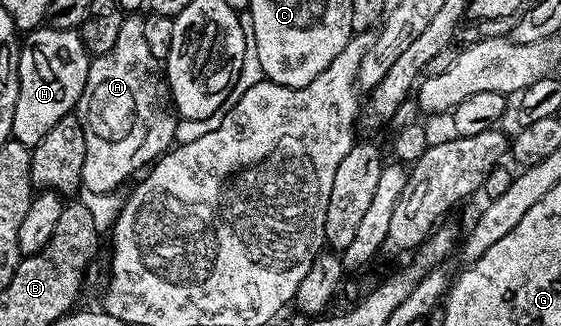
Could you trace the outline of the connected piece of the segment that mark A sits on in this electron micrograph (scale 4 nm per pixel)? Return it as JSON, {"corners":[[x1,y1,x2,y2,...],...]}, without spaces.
{"corners":[[126,16,122,20,122,28,118,31,118,40,114,43,114,48,91,59,86,88,74,111,86,136,86,161,82,164,82,186,85,191,88,189,92,194,108,194,111,190,118,189,131,174,139,175,174,142,172,137,176,134,178,115,172,104,172,93,168,87,165,67,161,59,155,58,146,45,143,23,143,17]]}

